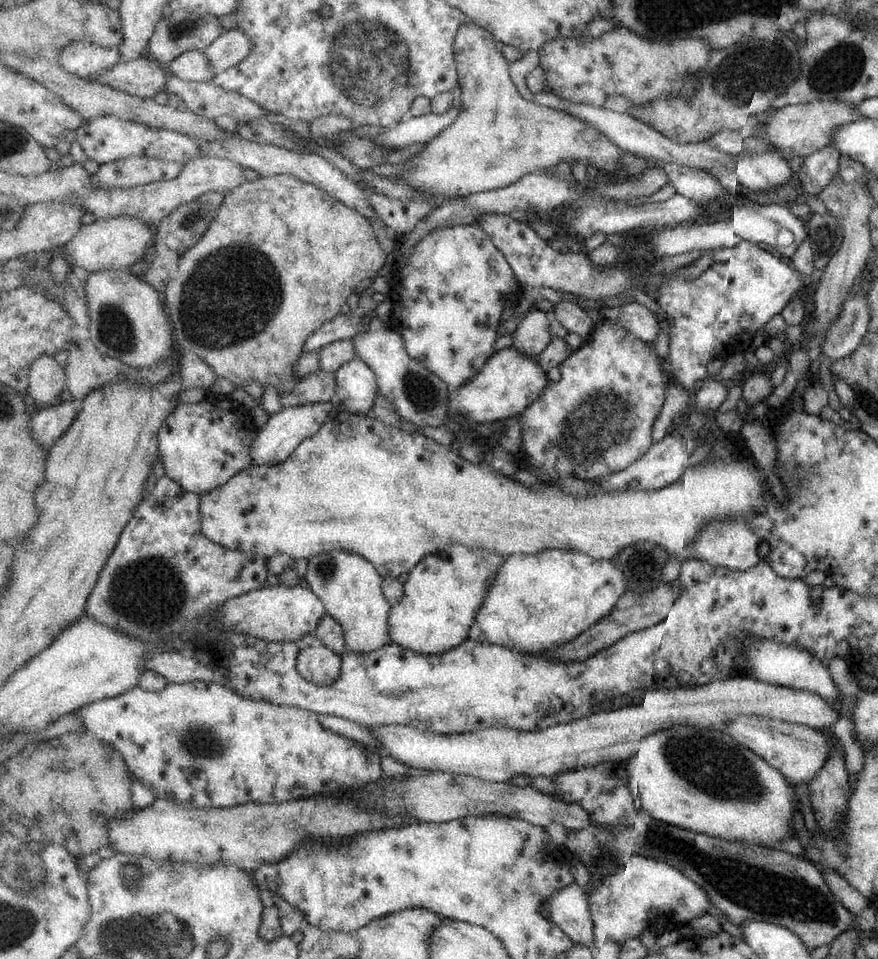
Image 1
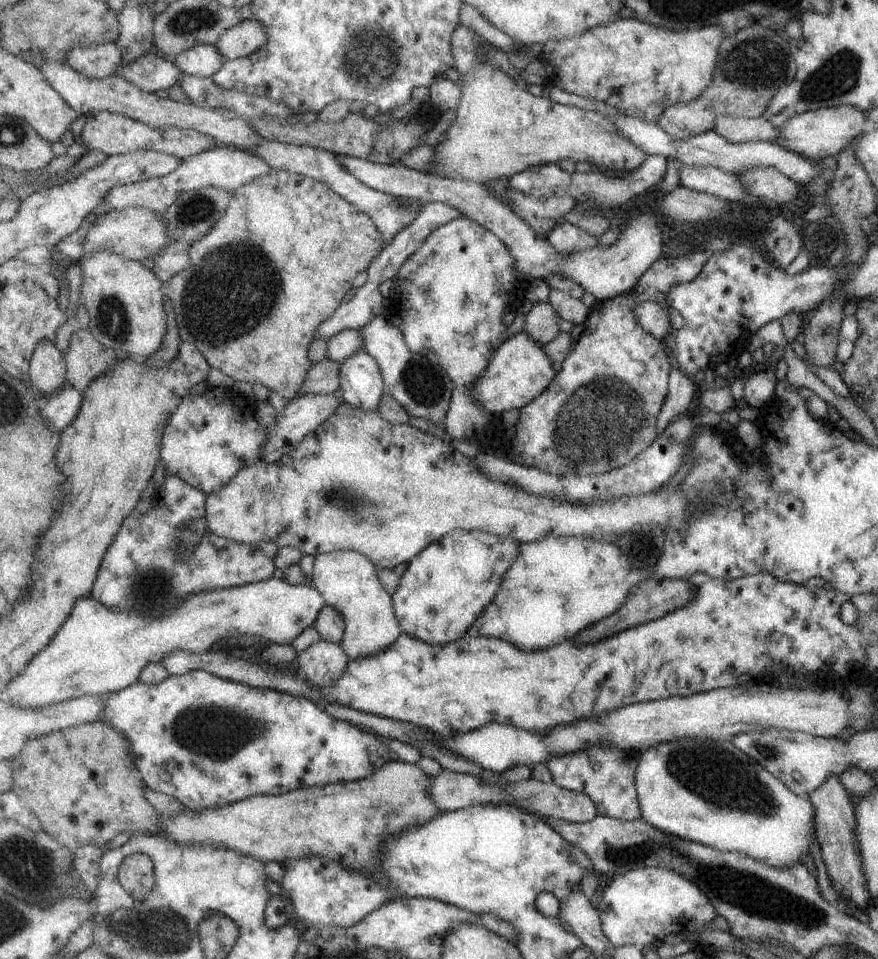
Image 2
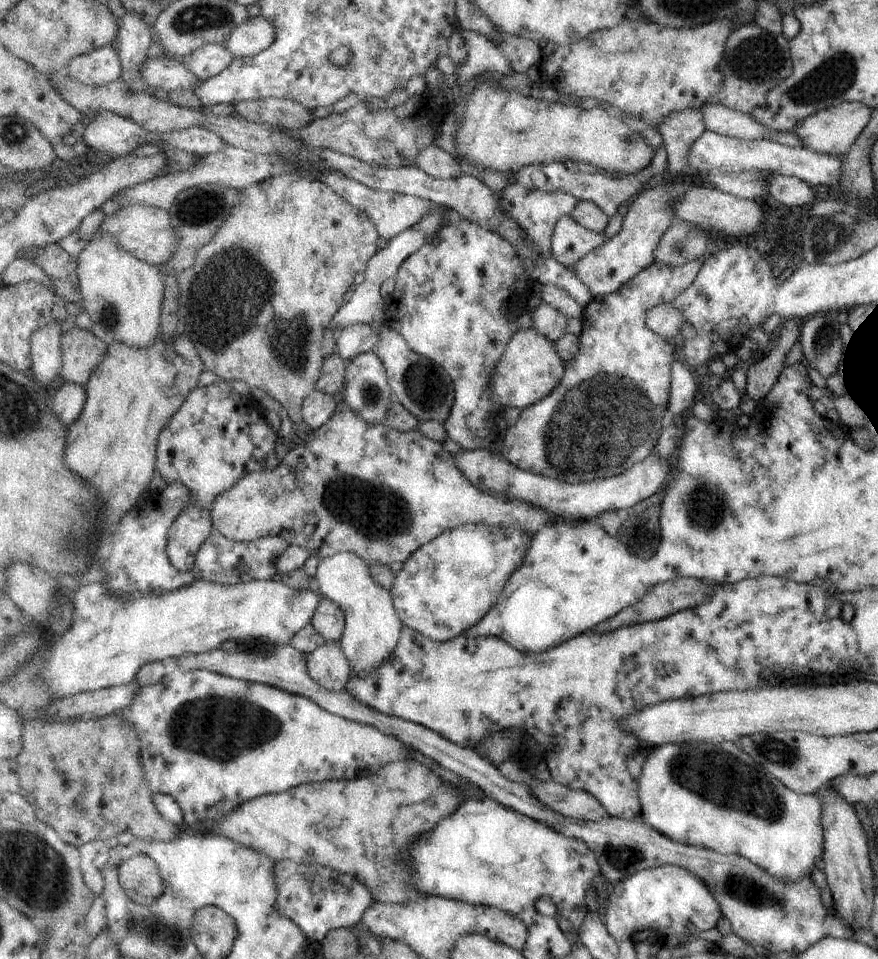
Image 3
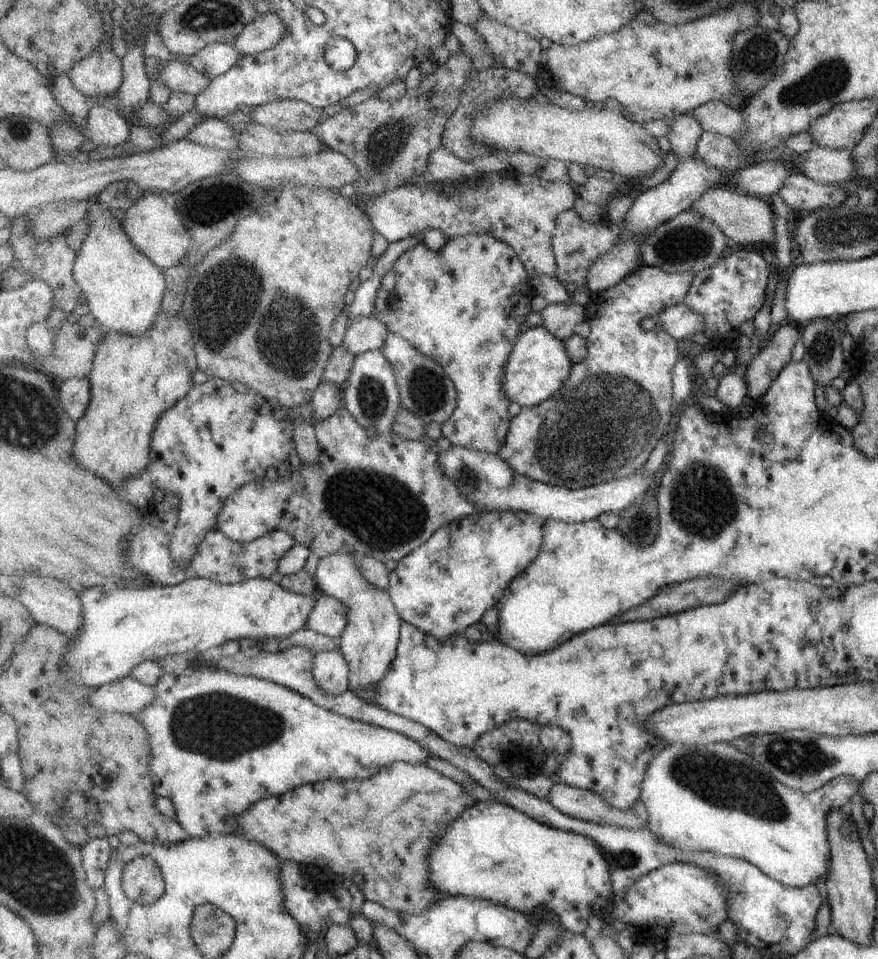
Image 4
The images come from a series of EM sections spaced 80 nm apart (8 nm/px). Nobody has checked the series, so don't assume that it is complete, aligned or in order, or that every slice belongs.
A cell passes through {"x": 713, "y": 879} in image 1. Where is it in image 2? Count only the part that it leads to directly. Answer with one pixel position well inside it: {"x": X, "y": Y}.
{"x": 785, "y": 906}

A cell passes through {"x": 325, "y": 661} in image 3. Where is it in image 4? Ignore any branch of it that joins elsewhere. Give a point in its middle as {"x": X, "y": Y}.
{"x": 332, "y": 673}

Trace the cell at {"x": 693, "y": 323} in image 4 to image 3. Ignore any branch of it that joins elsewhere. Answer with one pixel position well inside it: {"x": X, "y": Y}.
{"x": 666, "y": 320}

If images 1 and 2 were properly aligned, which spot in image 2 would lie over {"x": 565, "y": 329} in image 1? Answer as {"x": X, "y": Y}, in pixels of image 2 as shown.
{"x": 566, "y": 322}

